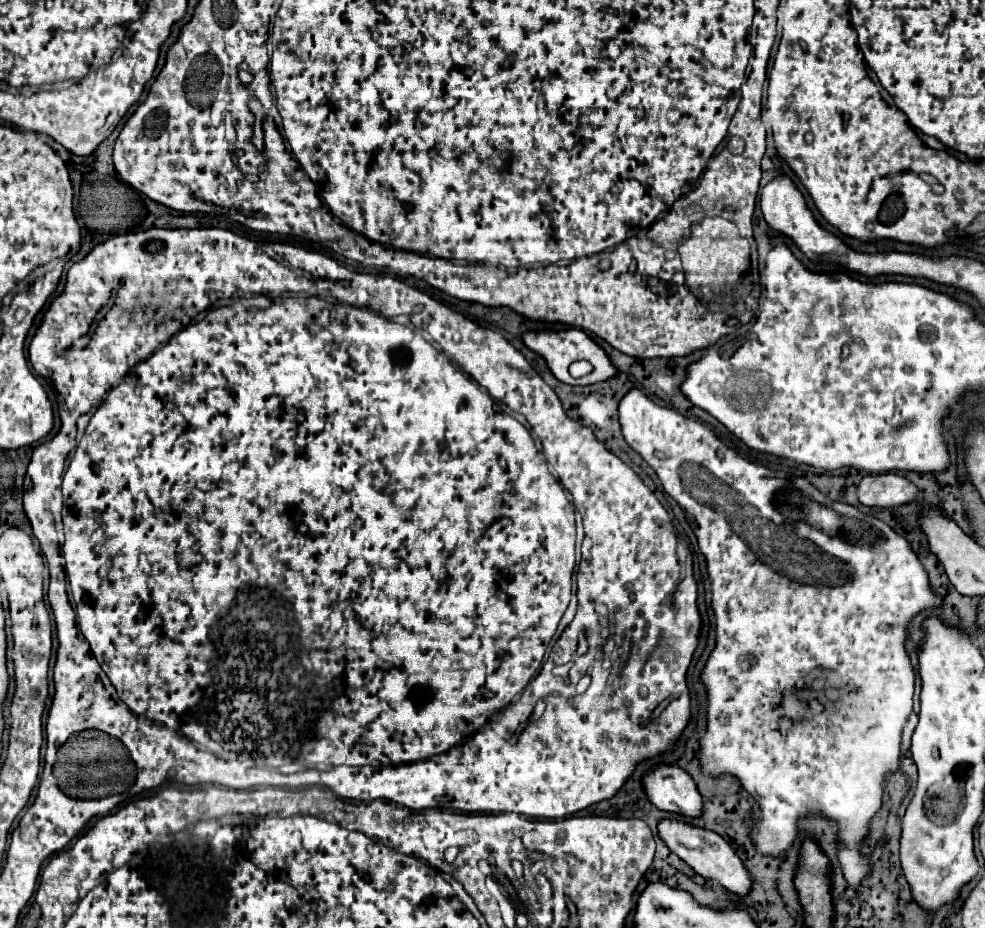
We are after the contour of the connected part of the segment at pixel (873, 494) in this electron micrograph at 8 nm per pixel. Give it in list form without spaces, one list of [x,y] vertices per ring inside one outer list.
[[[867,474],[857,486],[859,502],[865,506],[893,508],[903,506],[917,496],[917,488],[897,474]]]

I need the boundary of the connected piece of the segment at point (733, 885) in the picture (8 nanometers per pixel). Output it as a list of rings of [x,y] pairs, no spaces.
[[[661,820],[659,822],[659,836],[699,876],[709,878],[709,880],[721,884],[723,888],[727,888],[731,894],[735,894],[739,898],[745,898],[751,892],[751,888],[753,888],[751,874],[747,872],[743,860],[739,860],[737,852],[731,848],[731,844],[727,840],[723,840],[719,834],[715,834],[711,830],[697,828],[697,826],[683,824],[683,822],[677,822],[677,820]]]

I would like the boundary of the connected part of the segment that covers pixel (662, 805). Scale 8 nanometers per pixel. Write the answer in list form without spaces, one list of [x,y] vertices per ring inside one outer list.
[[[659,766],[643,778],[649,800],[665,812],[697,818],[701,816],[703,798],[693,778],[679,766]]]

